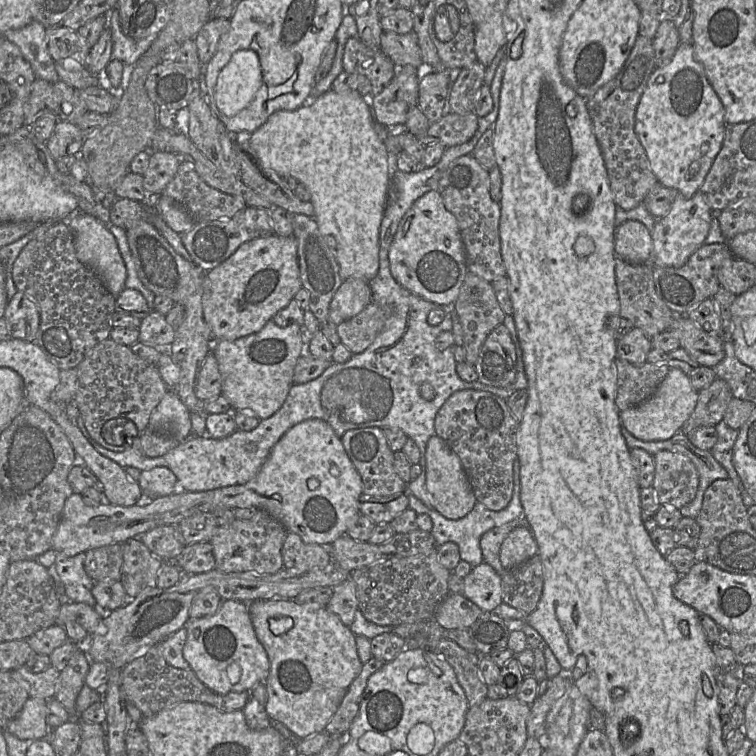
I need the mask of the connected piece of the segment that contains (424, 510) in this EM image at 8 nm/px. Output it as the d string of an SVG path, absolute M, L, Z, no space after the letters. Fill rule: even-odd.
M518 458L513 463L513 493L512 498L506 508L500 511L492 511L483 504L477 502L473 509L463 518L450 520L438 513L433 507L426 507L414 495L408 494L409 508L417 514L427 514L432 520L431 534L435 540L436 547L440 547L446 542L453 542L458 546L460 559L468 562L472 568L481 564L484 559L480 547L480 539L487 531L502 526L513 520L522 518L523 506L520 500L520 461Z

